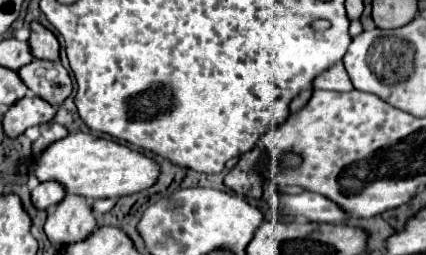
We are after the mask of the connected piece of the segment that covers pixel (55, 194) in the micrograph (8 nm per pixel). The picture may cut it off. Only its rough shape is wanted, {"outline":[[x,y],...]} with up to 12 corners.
{"outline":[[42,183],[32,191],[32,205],[40,211],[64,199],[64,187]]}

